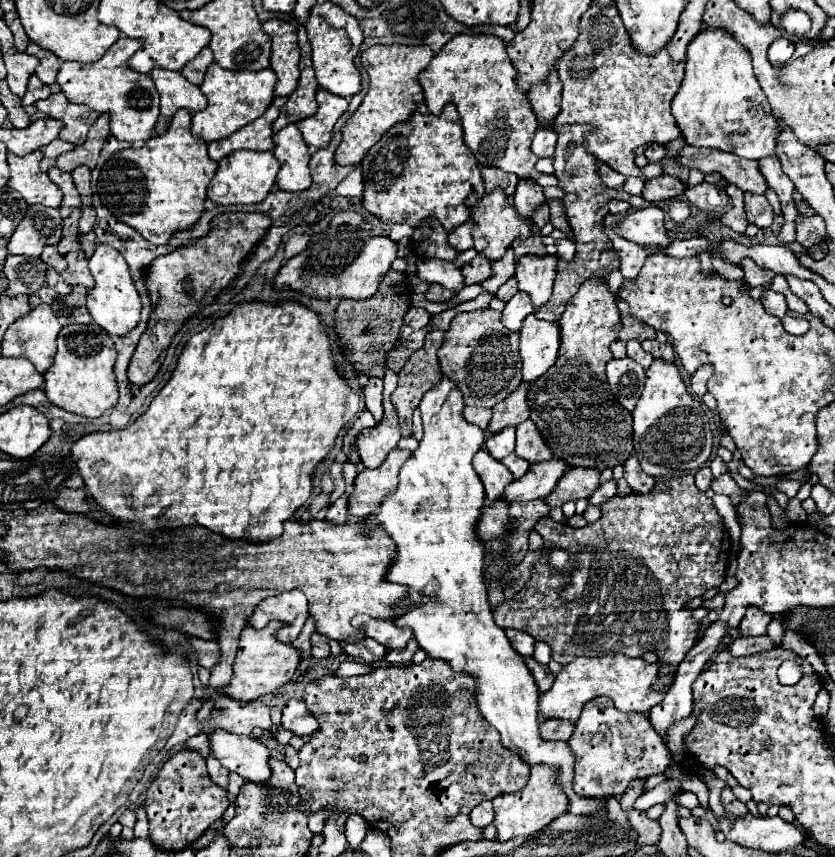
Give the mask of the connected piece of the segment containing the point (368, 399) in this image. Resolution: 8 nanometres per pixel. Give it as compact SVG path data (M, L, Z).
M369 378L369 384L363 388L365 408L373 414L377 422L383 418L383 406L381 406L381 394L383 394L383 380L381 378Z

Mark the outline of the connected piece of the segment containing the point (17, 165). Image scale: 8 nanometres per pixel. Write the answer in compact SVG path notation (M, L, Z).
M35 150L27 156L15 156L9 152L9 168L11 168L9 188L21 192L27 204L43 204L59 208L63 192L59 190L57 184L51 182L47 172L39 168L41 160L43 160L41 150Z

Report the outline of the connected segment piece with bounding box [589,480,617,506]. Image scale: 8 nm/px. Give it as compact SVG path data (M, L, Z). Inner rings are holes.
M609 480L609 482L601 484L601 486L595 490L595 494L589 498L589 504L591 504L591 506L599 506L599 504L603 504L605 500L613 498L615 492L617 492L617 484L615 484L613 480Z

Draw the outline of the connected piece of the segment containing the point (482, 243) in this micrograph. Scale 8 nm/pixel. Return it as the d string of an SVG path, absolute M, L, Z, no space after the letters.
M497 188L491 196L483 196L481 200L475 200L475 198L469 198L465 200L467 206L471 206L471 220L473 220L473 248L477 250L477 254L483 254L487 260L495 262L495 260L501 260L501 256L505 254L505 250L511 246L511 242L515 238L519 240L525 240L527 236L531 236L531 226L517 216L513 204L511 204L511 198L507 198L503 194L501 188Z

